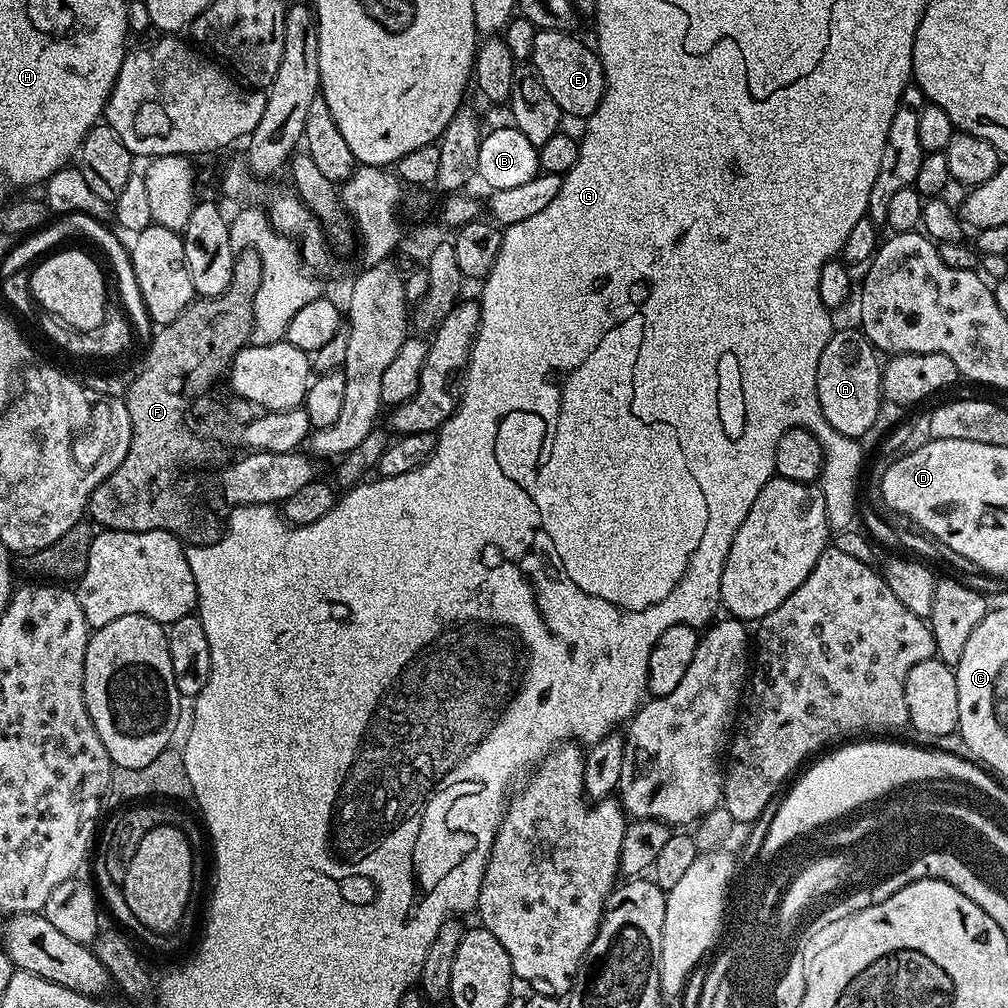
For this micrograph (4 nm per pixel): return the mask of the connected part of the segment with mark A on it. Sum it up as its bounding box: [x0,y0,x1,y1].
[818,327,882,438]

